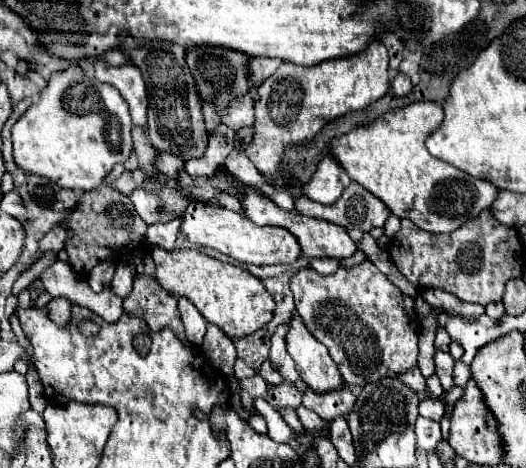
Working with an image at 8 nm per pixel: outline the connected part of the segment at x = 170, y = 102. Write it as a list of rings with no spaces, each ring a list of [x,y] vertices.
[[[128,33],[118,35],[120,51],[136,65],[148,87],[148,137],[158,151],[176,153],[182,161],[202,157],[208,145],[208,133],[202,119],[202,101],[194,89],[194,79],[184,63],[186,49],[172,41],[152,41],[152,45],[140,45],[136,37]]]

